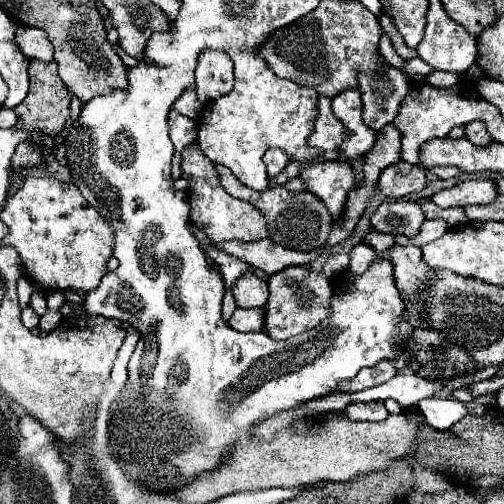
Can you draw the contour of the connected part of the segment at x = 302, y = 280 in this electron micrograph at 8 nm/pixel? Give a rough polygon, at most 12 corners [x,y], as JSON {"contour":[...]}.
{"contour":[[290,266],[268,278],[266,334],[286,340],[328,316],[324,272]]}

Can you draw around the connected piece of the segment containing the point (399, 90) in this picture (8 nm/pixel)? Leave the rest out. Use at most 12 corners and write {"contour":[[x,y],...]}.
{"contour":[[398,68],[360,74],[364,124],[396,118],[410,80]]}

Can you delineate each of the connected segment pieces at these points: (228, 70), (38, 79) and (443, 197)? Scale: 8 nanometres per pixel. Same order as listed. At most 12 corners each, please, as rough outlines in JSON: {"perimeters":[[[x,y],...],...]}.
{"perimeters":[[[204,52],[196,68],[202,104],[232,90],[232,60]],[[30,64],[30,92],[16,126],[56,138],[70,94],[56,64]],[[468,180],[440,190],[432,200],[440,208],[492,204],[494,180]]]}

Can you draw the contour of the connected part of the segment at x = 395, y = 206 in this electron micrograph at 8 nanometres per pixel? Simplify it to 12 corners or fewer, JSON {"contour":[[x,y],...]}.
{"contour":[[388,200],[372,216],[372,228],[414,238],[424,214],[416,202]]}

